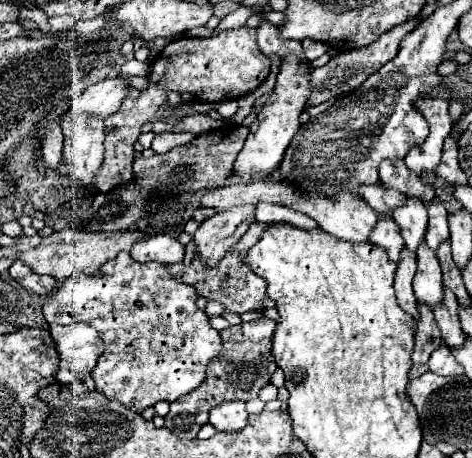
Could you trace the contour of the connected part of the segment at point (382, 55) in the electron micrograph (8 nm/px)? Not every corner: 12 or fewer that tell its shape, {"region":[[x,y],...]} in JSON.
{"region":[[415,17],[311,71],[309,105],[357,89],[395,57]]}

